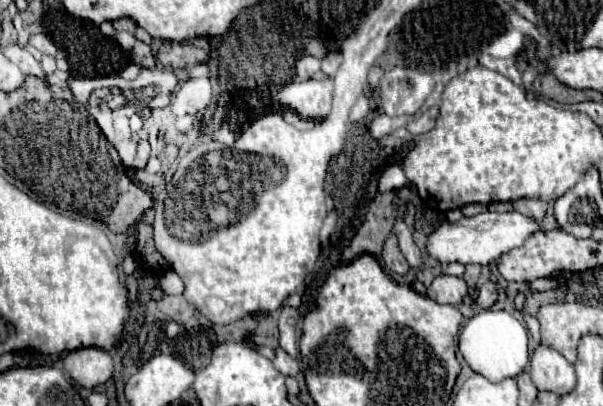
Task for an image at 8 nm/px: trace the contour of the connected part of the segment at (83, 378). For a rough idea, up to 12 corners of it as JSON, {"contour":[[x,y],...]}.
{"contour":[[100,348],[68,352],[64,370],[88,390],[108,382],[112,358]]}

